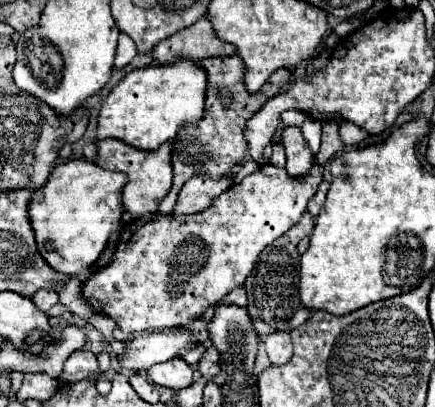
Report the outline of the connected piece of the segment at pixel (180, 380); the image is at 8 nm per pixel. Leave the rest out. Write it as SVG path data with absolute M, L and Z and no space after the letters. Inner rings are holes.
M173 358L169 362L161 362L157 366L151 366L147 376L153 384L167 386L173 390L181 390L193 382L193 370L183 358Z

